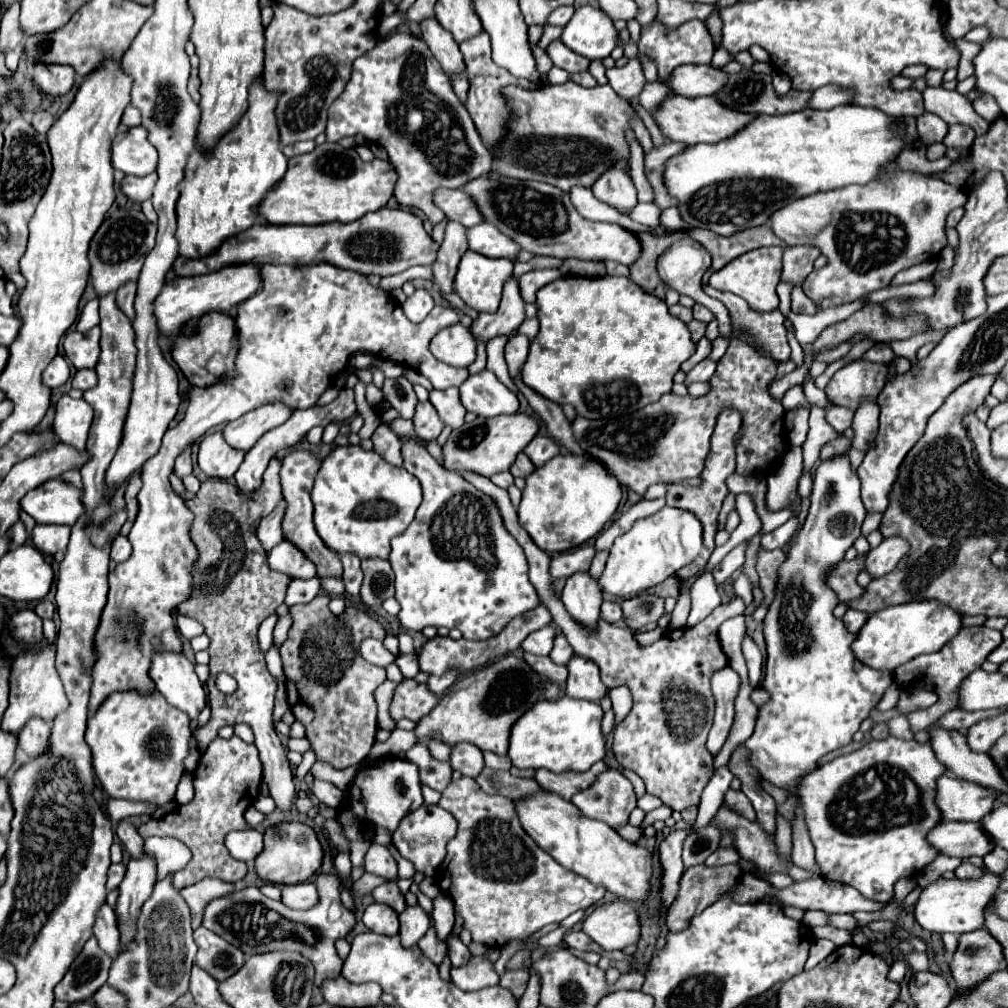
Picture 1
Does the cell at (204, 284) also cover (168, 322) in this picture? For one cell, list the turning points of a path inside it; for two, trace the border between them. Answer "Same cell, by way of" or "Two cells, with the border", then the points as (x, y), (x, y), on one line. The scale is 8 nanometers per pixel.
Same cell, by way of (174, 321)

